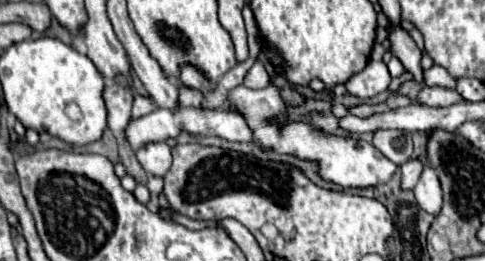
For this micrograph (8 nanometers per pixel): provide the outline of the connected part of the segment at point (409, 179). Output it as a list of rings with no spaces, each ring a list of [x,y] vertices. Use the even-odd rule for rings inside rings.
[[[412,159],[412,161],[406,161],[400,171],[402,171],[402,189],[414,189],[414,185],[418,183],[420,179],[420,173],[424,169],[424,163],[420,159]]]

